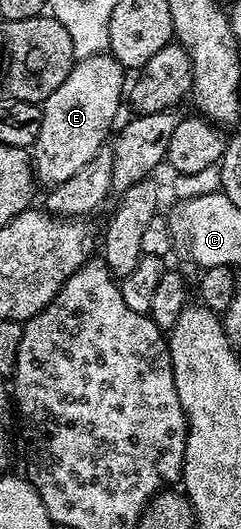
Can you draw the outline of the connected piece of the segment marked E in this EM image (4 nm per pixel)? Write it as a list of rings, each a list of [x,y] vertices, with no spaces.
[[[109,53],[80,59],[69,77],[65,77],[42,103],[41,133],[37,133],[33,148],[33,170],[40,184],[47,183],[46,186],[52,188],[69,181],[73,173],[85,169],[105,147],[107,133],[117,117],[121,97],[125,95],[123,74],[125,69]]]

